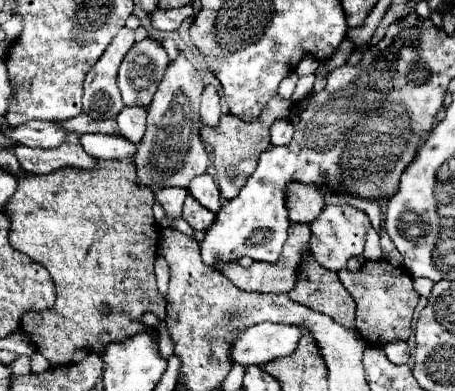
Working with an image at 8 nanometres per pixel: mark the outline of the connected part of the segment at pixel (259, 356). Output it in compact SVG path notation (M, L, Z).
M258 323L242 331L234 341L232 357L240 365L264 365L272 359L292 355L298 347L300 337L308 333L300 323Z

